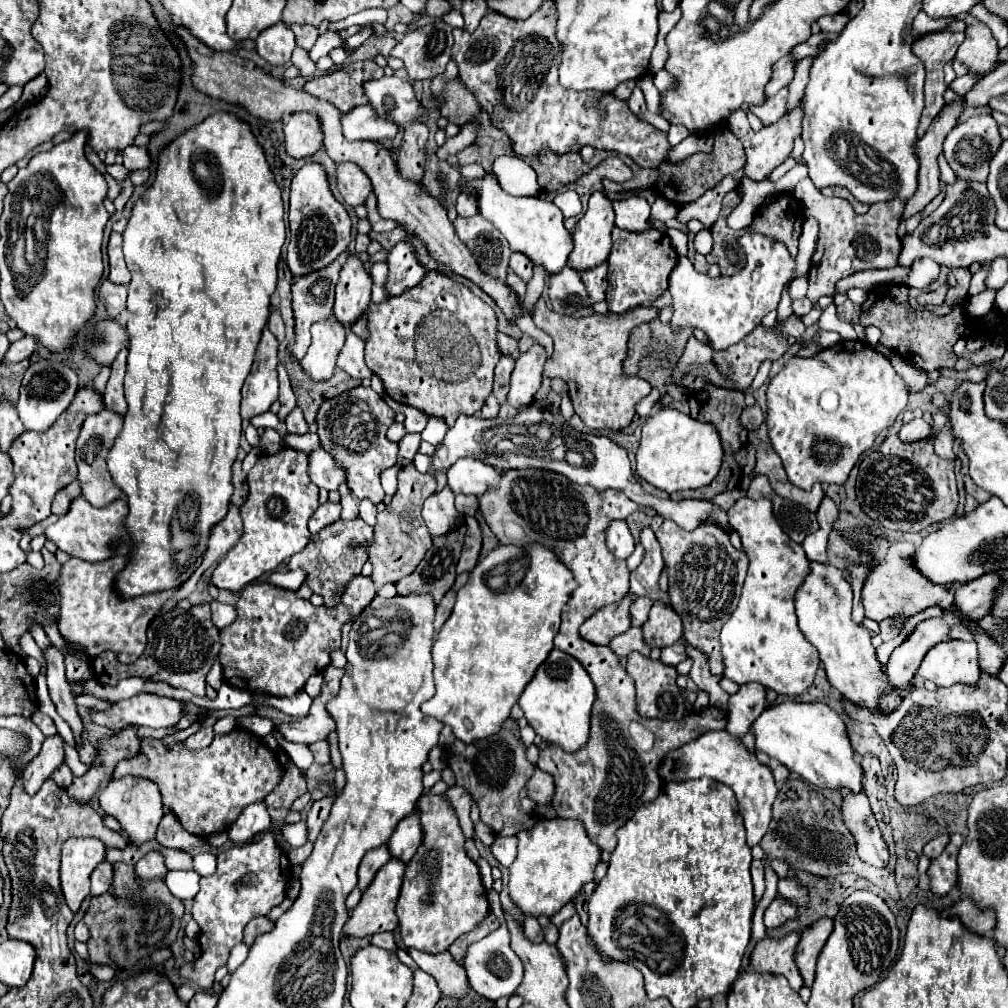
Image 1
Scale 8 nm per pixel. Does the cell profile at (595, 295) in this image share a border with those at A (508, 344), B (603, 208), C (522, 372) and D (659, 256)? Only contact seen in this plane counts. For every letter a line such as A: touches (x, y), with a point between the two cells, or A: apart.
A: apart
B: touches (593, 267)
C: apart
D: touches (605, 281)

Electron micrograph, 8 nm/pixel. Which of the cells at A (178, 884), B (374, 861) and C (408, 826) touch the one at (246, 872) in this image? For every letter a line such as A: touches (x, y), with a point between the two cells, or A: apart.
A: touches (199, 888)
B: apart
C: apart

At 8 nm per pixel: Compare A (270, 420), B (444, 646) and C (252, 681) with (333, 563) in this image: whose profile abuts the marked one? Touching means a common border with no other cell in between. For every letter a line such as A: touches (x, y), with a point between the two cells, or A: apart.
A: apart
B: apart
C: touches (343, 593)

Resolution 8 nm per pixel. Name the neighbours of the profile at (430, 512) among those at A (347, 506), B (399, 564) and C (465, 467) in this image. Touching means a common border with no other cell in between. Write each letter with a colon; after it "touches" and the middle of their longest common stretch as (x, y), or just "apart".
A: apart
B: touches (422, 516)
C: touches (450, 490)

